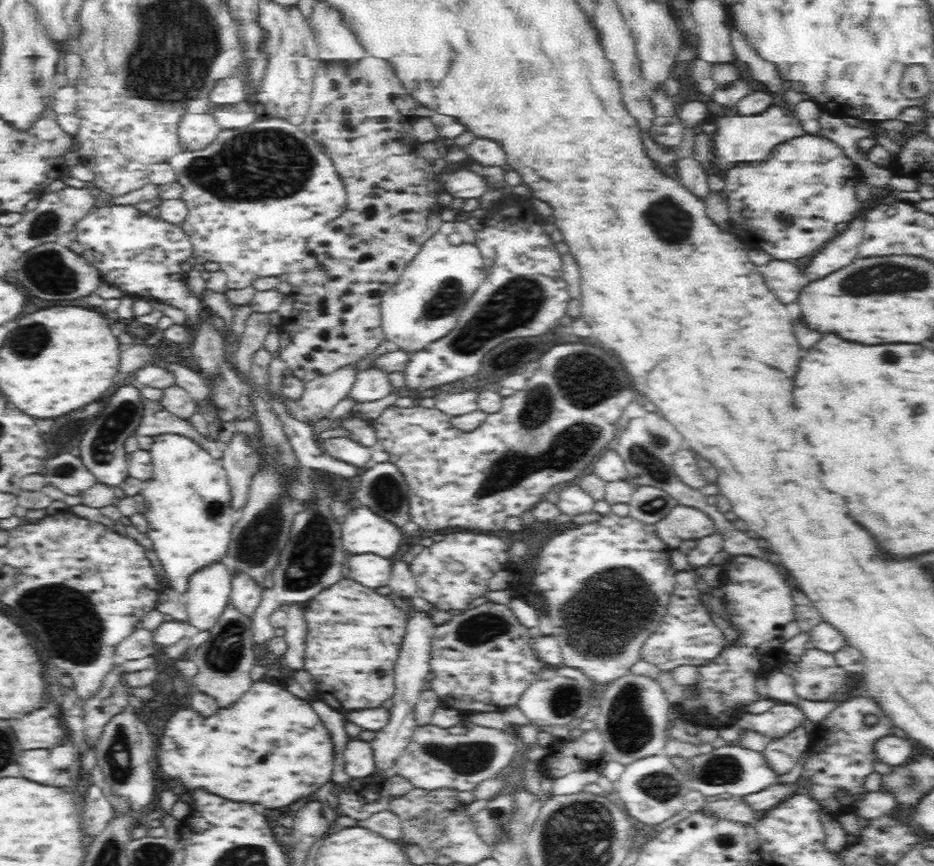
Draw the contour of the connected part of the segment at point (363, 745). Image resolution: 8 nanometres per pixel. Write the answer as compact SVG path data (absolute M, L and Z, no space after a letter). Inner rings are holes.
M350 739L342 752L344 770L354 778L363 778L372 775L377 770L372 745L364 740Z

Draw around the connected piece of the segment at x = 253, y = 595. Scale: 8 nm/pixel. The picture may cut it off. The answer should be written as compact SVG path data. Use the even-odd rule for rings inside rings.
M232 574L228 604L244 618L251 621L262 598L260 592L261 590L251 581L251 578L243 574L238 574L238 576Z

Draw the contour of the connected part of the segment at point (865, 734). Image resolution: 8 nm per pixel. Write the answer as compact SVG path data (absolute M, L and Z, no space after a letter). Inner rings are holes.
M850 696L836 702L836 706L816 723L816 730L813 730L816 738L812 738L808 754L804 754L797 792L814 800L821 814L826 812L828 816L842 816L842 812L853 813L870 794L866 788L866 778L874 774L874 766L882 762L876 754L877 744L894 732L892 720L884 714L886 712L876 698ZM864 714L876 714L880 718L878 724L874 728L864 728L866 725L860 724Z

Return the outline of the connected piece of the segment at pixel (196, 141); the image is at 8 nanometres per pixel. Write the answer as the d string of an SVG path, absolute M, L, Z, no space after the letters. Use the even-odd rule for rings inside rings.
M186 113L180 116L176 131L184 148L199 149L210 144L220 128L211 113Z

